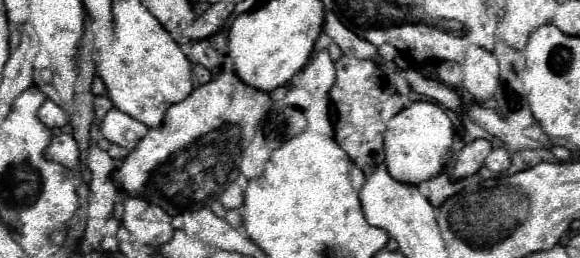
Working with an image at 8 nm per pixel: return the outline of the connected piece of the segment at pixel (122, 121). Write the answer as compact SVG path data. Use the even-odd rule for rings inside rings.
M112 107L106 117L102 119L102 135L110 141L110 143L118 143L126 149L132 149L136 145L136 141L146 133L146 125L132 119L130 115L122 113L120 109Z

